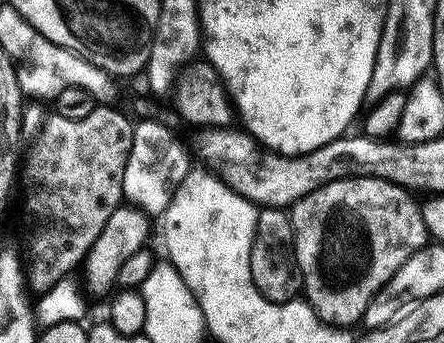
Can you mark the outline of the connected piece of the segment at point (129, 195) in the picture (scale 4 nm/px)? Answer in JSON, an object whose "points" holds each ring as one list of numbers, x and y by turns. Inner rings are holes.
{"points":[[143,121,135,125,135,130,139,132,139,137,143,137,143,141,133,141,132,149,135,153,130,153,122,179,124,200,149,217,159,217,167,209,180,181,188,174,191,157,186,148,179,153,184,144,177,135,167,137,171,130,168,124]]}

